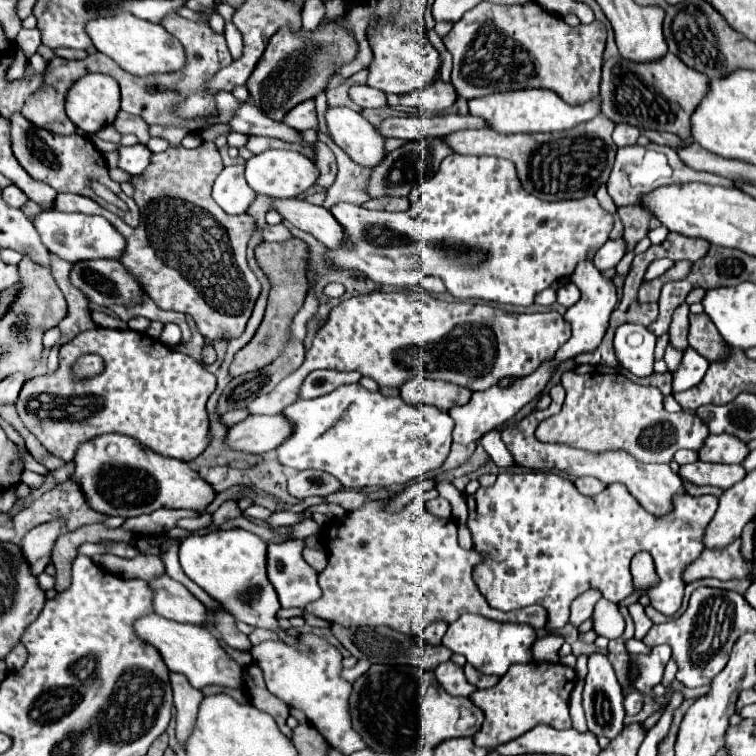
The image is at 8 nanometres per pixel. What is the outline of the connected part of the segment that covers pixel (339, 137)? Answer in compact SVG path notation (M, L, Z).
M328 106L324 118L332 142L356 164L374 168L384 160L384 138L360 112L342 106Z

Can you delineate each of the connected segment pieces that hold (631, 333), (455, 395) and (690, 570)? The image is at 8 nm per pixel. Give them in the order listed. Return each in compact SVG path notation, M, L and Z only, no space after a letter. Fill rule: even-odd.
M622 324L614 336L614 348L622 368L646 378L654 372L656 338L644 326Z
M412 378L400 388L400 396L408 404L434 404L440 410L450 410L452 406L462 406L470 400L472 392L458 384L438 382L430 378Z
M732 542L730 546L726 546L726 550L704 550L696 562L686 566L682 580L690 584L700 578L746 578L750 570L752 566L740 554L740 542Z

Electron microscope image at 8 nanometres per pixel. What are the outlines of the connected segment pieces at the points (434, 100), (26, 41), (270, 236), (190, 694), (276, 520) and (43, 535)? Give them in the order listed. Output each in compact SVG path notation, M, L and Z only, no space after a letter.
M436 80L426 88L410 94L402 94L402 96L390 94L388 106L414 106L414 108L422 108L426 112L438 114L448 110L456 100L458 100L458 92L454 90L454 86L450 82Z
M22 28L18 38L16 38L16 42L22 46L26 58L30 58L32 54L36 54L36 48L40 46L40 30L38 28L34 28L34 30Z
M276 224L276 226L264 226L262 228L262 238L266 242L282 242L282 240L290 240L292 234L286 230L284 224Z
M170 672L170 682L174 690L174 706L176 706L176 738L184 744L194 726L200 702L204 694L190 686L188 678L178 672Z
M278 512L278 514L272 514L266 524L268 526L280 526L280 524L294 524L300 520L300 514L292 514L292 512Z
M54 520L54 522L42 524L42 526L30 530L22 538L20 550L22 550L22 556L26 558L26 562L30 566L30 572L34 576L42 574L44 568L46 568L46 564L50 562L52 546L58 540L60 532L62 532L62 520Z

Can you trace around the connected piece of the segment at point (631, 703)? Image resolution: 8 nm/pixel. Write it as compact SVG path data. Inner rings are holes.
M636 690L630 692L630 694L626 696L626 700L624 700L624 710L626 710L628 716L638 714L638 712L642 710L642 694L636 692Z

